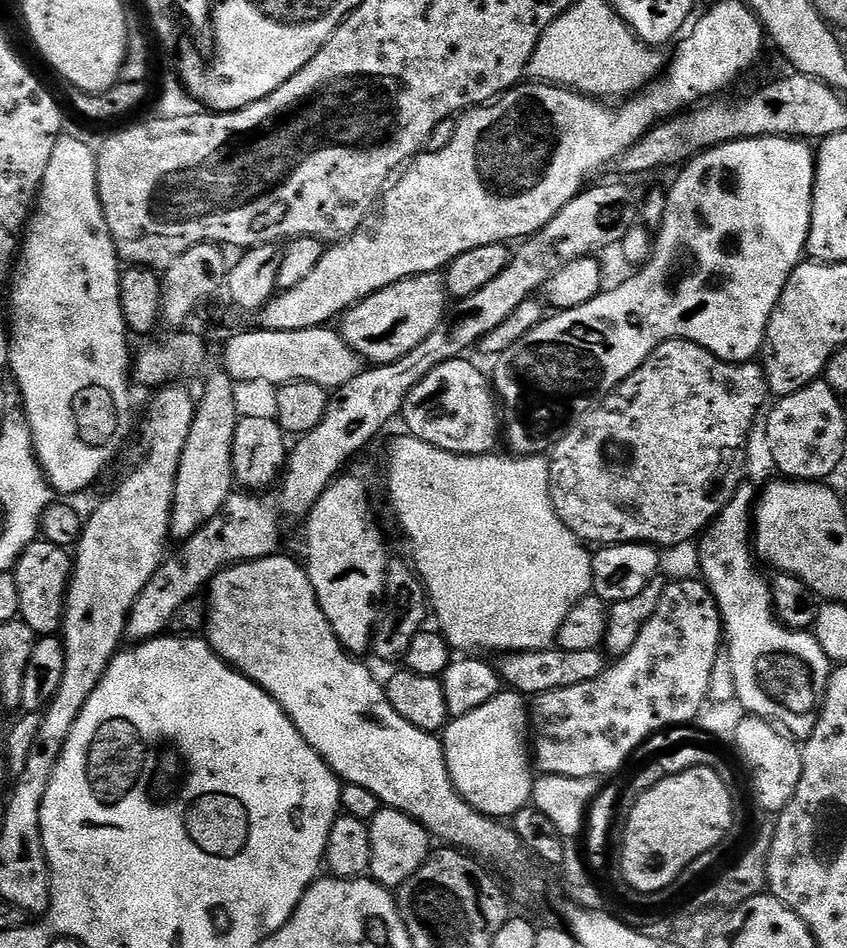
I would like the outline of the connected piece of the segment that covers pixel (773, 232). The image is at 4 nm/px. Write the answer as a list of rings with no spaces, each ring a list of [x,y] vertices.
[[[759,136],[753,140],[736,140],[732,144],[720,144],[706,152],[693,156],[679,169],[680,177],[667,189],[666,218],[655,233],[652,254],[646,264],[633,271],[629,280],[621,284],[605,287],[586,306],[574,306],[565,312],[557,311],[556,316],[549,315],[526,338],[518,338],[510,350],[506,350],[495,361],[496,369],[490,372],[490,383],[502,405],[502,440],[508,443],[507,451],[518,456],[538,456],[547,453],[571,430],[586,413],[595,408],[609,392],[615,390],[622,381],[630,378],[650,358],[650,354],[667,340],[689,340],[702,346],[719,360],[728,360],[732,364],[747,364],[761,355],[770,318],[774,306],[790,278],[790,274],[806,256],[810,218],[812,217],[812,195],[816,181],[816,152],[811,143],[787,136]]]

